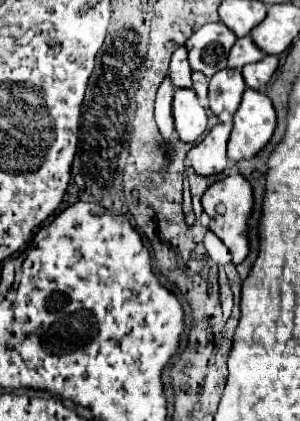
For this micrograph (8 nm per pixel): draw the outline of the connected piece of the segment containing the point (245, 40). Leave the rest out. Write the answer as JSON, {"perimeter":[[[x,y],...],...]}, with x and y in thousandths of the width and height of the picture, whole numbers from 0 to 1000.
{"perimeter":[[[820,83],[820,88],[800,88],[780,102],[780,112],[773,112],[767,131],[760,131],[760,159],[807,164],[813,154],[867,145],[873,135],[880,135],[880,121],[860,116],[860,107],[840,97],[833,83]]]}

